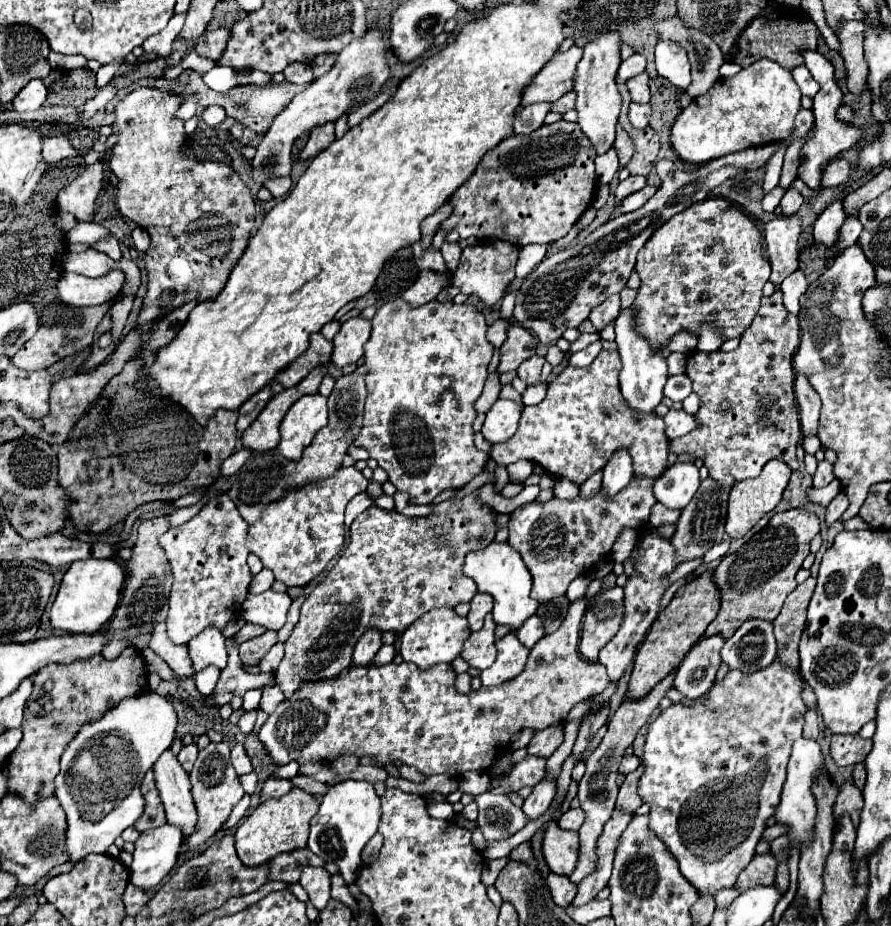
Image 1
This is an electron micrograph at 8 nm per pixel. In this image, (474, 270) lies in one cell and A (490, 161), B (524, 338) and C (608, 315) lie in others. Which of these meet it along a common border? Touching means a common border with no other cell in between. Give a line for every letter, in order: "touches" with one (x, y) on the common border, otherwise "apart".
A: touches (502, 240)
B: apart
C: apart

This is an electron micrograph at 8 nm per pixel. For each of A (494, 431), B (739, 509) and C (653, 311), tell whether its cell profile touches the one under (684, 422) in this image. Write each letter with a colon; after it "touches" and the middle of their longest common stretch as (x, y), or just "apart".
A: apart
B: apart
C: apart

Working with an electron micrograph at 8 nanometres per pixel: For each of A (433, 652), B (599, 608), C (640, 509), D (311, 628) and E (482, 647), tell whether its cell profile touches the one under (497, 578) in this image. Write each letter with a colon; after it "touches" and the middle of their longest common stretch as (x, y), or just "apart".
A: apart
B: apart
C: touches (526, 568)
D: touches (463, 564)
E: touches (493, 619)

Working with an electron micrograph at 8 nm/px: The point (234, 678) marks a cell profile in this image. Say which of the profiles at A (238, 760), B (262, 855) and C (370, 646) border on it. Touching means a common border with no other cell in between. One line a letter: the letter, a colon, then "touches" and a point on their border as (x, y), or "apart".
A: apart
B: apart
C: apart

